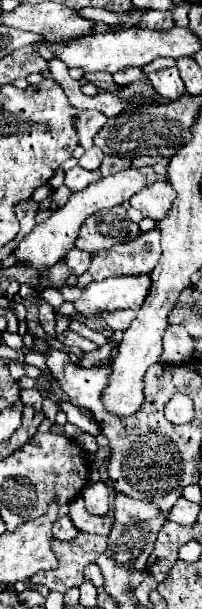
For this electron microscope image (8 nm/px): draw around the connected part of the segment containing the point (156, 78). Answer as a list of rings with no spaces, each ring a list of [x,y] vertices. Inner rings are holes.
[[[175,66],[173,68],[165,68],[165,70],[151,72],[149,74],[149,80],[155,86],[157,94],[163,96],[163,98],[167,98],[167,100],[175,100],[181,94],[185,94],[183,80],[179,78],[179,70]]]

